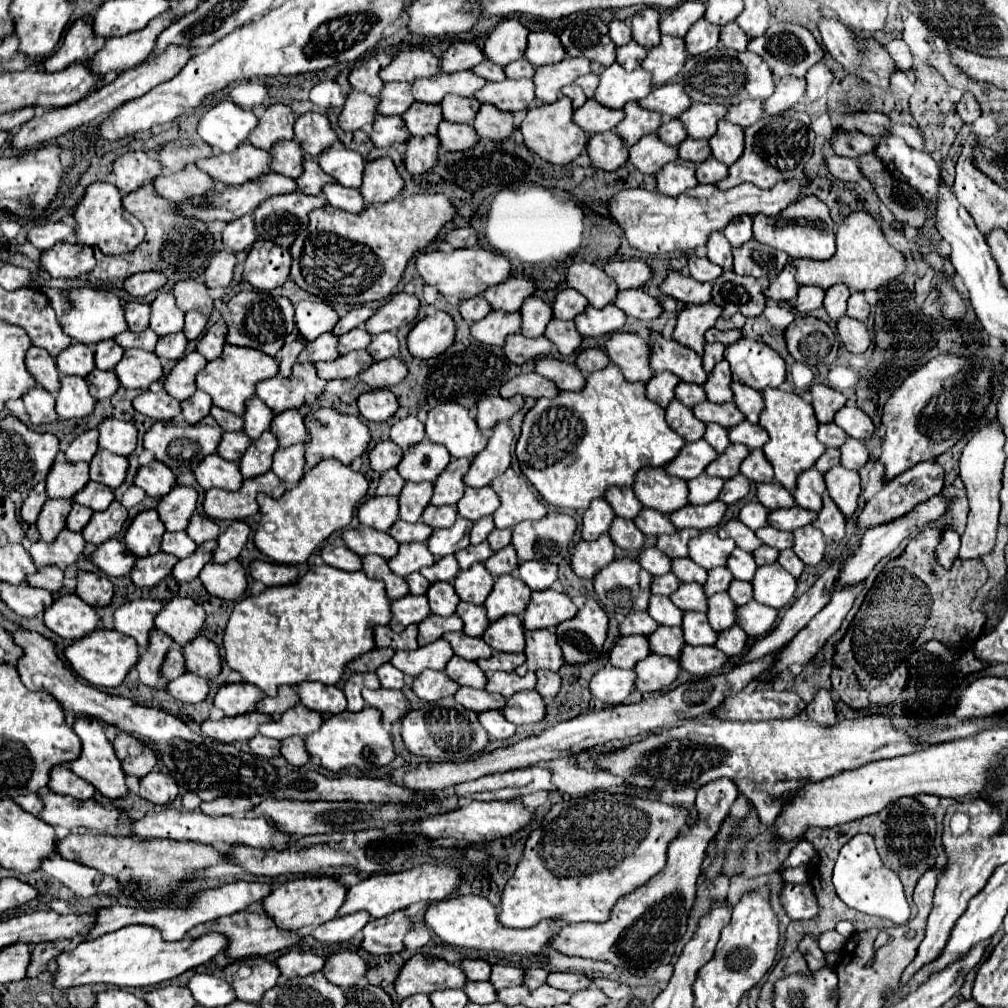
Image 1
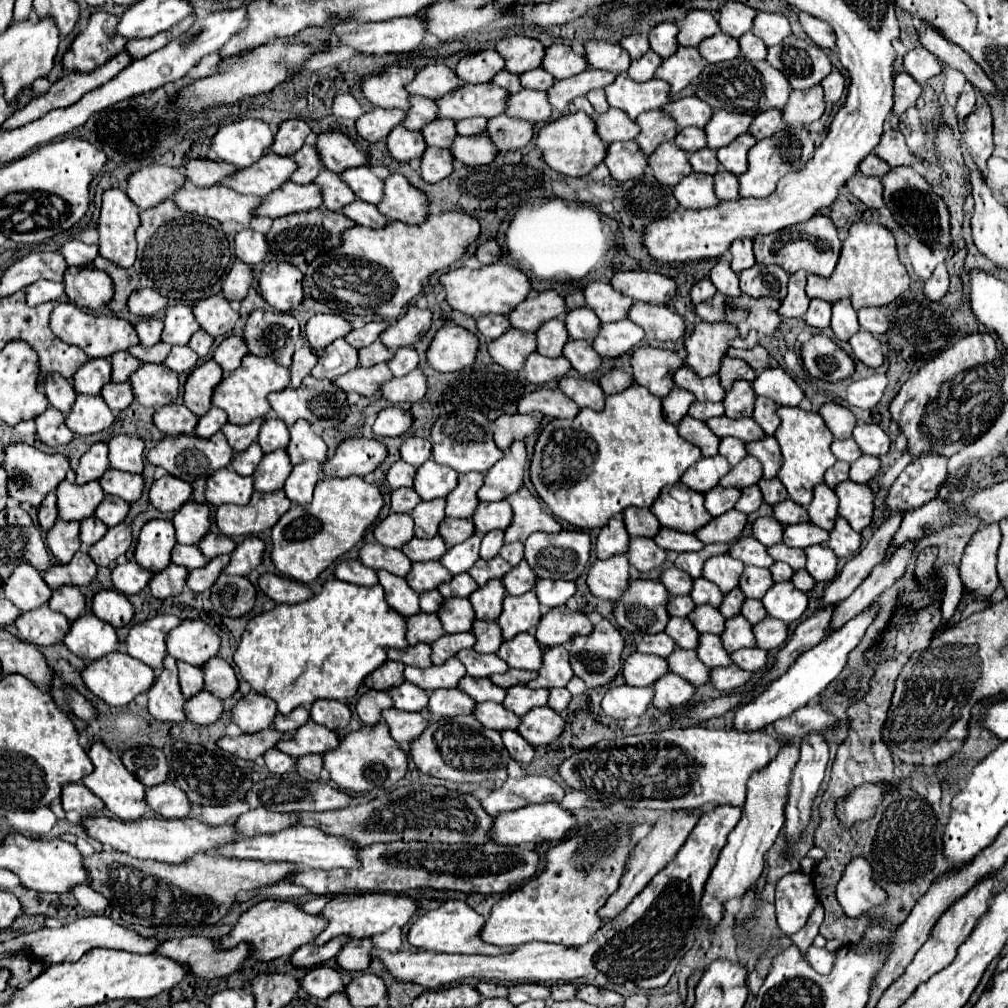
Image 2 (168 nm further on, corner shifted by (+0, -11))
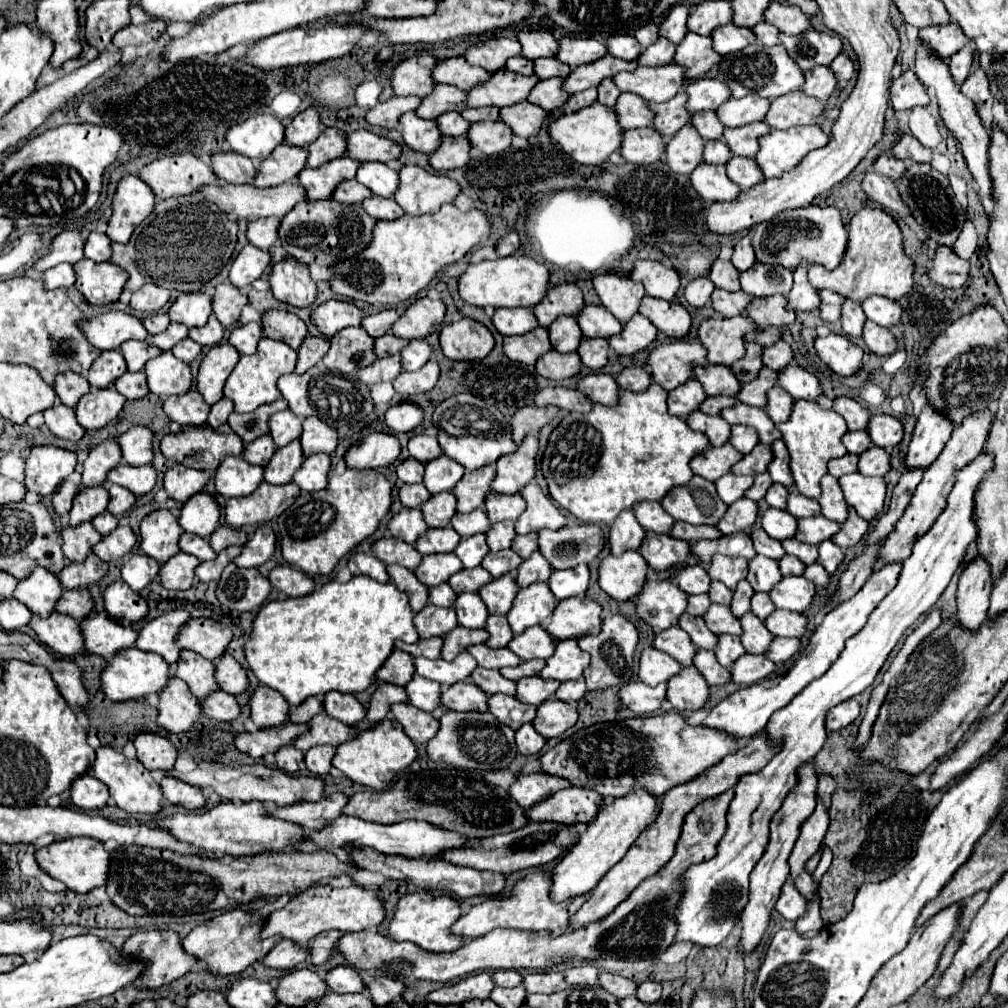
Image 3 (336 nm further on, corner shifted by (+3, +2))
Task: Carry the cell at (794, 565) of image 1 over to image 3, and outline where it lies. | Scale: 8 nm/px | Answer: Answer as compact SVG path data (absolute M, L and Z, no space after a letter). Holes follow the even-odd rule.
M816 562L814 564L808 564L802 576L808 578L808 580L812 580L814 584L820 584L820 586L826 586L828 584L828 572L820 564L816 564Z

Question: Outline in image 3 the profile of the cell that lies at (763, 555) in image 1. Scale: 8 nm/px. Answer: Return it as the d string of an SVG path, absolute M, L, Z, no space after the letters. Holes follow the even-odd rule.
M786 554L786 556L778 562L778 566L780 566L782 576L794 576L794 574L802 574L802 572L804 572L804 564L802 564L796 556L790 556L790 554Z

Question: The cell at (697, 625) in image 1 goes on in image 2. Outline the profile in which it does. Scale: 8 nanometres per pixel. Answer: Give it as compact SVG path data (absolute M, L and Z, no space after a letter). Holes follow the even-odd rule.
M701 635L697 655L699 655L699 659L703 659L703 663L709 669L731 665L731 657L723 647L721 637L717 637L717 635Z

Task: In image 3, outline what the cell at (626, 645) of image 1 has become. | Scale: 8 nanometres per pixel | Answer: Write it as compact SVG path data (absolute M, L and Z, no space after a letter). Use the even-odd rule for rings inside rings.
M646 648L646 650L640 652L638 676L648 686L656 686L660 682L668 682L668 678L672 678L674 674L678 674L680 668L682 666L674 658L670 658L668 654L664 654L660 650Z

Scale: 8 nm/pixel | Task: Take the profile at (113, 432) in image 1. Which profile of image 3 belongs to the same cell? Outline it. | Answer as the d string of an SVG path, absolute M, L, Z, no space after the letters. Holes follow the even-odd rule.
M134 426L128 432L120 434L116 438L122 458L130 466L144 466L152 462L152 436L154 432L146 426Z

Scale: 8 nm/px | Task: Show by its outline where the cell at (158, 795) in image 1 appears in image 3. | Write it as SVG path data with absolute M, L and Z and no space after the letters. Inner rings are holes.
M166 774L160 780L160 788L168 802L184 806L190 812L200 810L206 804L204 796L200 794L200 790L196 786L188 786L188 782L180 782L180 778L174 778L170 774Z

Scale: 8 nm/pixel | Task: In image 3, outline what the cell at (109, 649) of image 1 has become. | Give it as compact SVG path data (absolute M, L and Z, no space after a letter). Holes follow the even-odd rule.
M124 648L120 650L108 664L106 668L100 672L100 686L102 692L114 700L114 702L122 702L122 700L132 700L132 698L144 698L146 694L158 694L162 690L162 686L168 682L170 678L170 670L168 664L164 662L164 658L160 658L154 652L144 652L138 648Z

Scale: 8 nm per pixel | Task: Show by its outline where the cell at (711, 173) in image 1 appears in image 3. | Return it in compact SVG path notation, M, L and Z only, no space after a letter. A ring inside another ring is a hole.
M734 156L732 160L728 160L726 164L726 174L732 182L736 182L742 190L752 188L754 184L762 182L764 176L760 172L760 168L756 166L756 162L752 158L742 158L742 156Z

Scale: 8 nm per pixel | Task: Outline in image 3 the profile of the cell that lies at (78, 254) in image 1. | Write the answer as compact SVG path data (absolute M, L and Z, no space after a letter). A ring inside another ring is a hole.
M82 258L74 266L76 288L90 304L110 304L116 302L128 274L112 262L92 262Z

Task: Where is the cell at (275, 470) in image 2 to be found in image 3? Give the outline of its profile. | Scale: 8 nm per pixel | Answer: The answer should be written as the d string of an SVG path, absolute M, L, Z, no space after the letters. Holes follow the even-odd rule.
M292 442L284 448L278 448L268 466L264 468L264 480L270 484L286 484L292 480L292 474L302 464L302 448L298 442Z

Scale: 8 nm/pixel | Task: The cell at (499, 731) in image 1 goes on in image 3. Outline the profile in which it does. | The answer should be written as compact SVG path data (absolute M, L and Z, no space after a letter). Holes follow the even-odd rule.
M524 724L516 730L516 746L520 754L538 754L544 744L546 740L532 728L532 724Z

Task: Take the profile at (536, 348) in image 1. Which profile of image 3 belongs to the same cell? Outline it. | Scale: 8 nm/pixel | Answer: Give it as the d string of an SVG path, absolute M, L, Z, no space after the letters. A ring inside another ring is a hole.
M550 350L548 354L538 358L536 372L548 380L560 382L580 372L580 356L578 354L560 354L556 350Z

